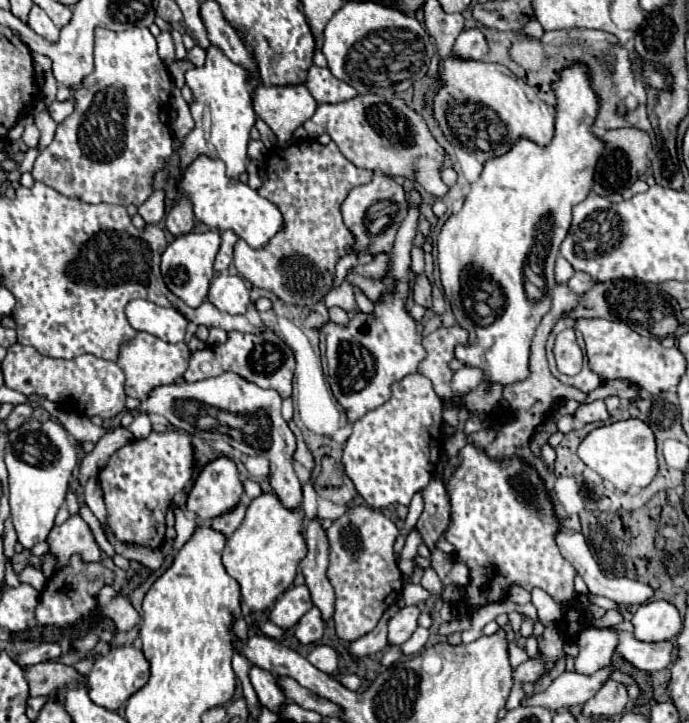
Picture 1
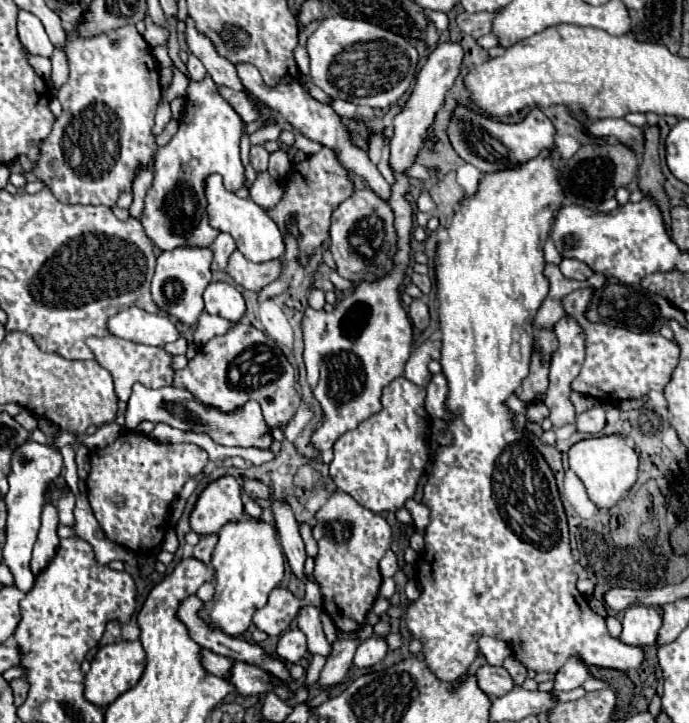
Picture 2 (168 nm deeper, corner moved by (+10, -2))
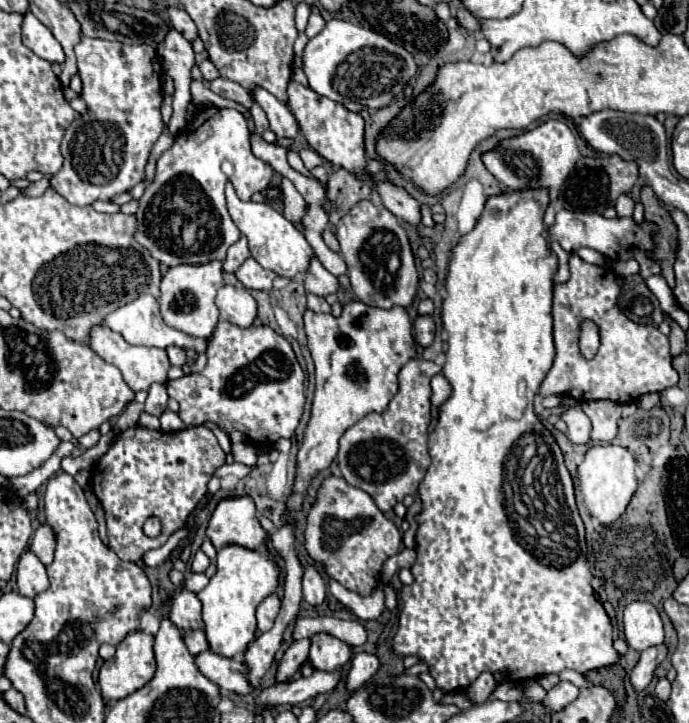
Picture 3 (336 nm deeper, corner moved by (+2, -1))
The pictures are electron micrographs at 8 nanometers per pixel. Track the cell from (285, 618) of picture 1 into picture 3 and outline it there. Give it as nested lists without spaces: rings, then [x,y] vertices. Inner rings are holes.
[[[275,594],[267,596],[257,606],[257,628],[259,628],[259,632],[265,632],[265,630],[271,630],[273,628],[275,616],[279,614],[279,608],[281,608],[281,600]]]

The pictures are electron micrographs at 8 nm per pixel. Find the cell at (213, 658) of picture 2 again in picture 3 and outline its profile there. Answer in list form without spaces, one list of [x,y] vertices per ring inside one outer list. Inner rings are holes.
[[[181,630],[181,636],[183,636],[185,646],[187,646],[187,650],[191,654],[199,654],[199,652],[203,652],[203,650],[209,648],[203,630]]]

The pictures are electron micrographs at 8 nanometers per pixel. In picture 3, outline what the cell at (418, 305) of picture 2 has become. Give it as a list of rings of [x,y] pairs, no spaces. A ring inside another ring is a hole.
[[[417,316],[415,320],[415,340],[419,346],[427,348],[433,342],[433,334],[435,334],[435,322],[431,316]]]

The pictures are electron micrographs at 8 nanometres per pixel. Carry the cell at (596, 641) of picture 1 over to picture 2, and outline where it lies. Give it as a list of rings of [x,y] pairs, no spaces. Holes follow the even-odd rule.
[[[571,655],[567,659],[567,663],[561,667],[561,671],[555,673],[555,691],[571,691],[579,685],[583,685],[589,679],[589,669],[585,667],[585,663],[581,663],[581,659],[577,659],[577,655]]]

